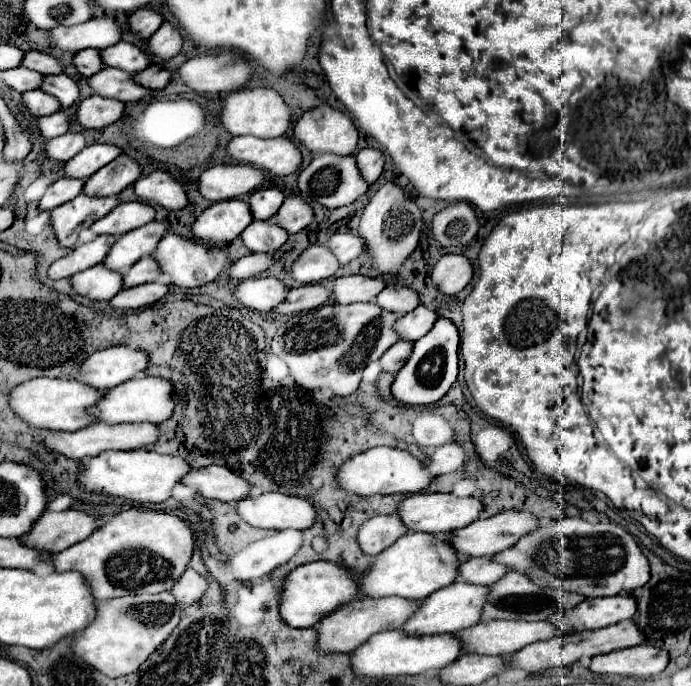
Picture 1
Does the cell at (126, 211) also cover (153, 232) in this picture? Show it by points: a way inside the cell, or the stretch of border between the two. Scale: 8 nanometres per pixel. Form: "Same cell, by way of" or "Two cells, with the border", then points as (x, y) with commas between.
Two cells, with the border (117, 237), (142, 228), (145, 224), (155, 219)

